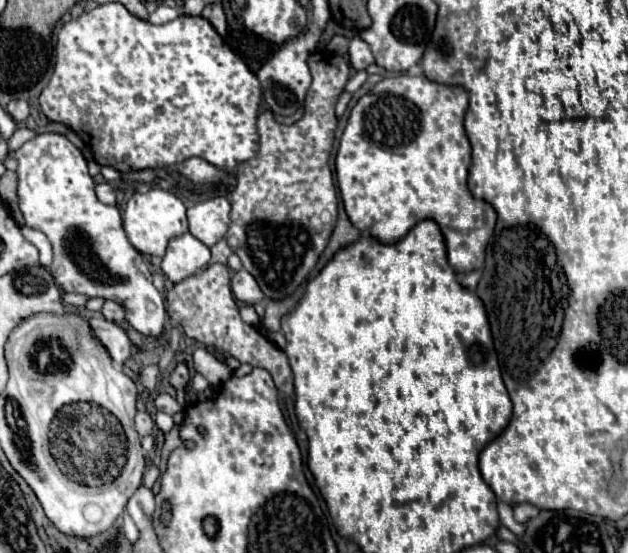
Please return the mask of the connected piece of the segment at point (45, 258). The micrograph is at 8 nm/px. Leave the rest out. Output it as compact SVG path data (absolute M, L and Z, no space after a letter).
M22 227L22 235L40 251L40 265L44 265L48 269L48 265L52 263L52 245L46 239L46 235L36 229L30 229L30 227Z

